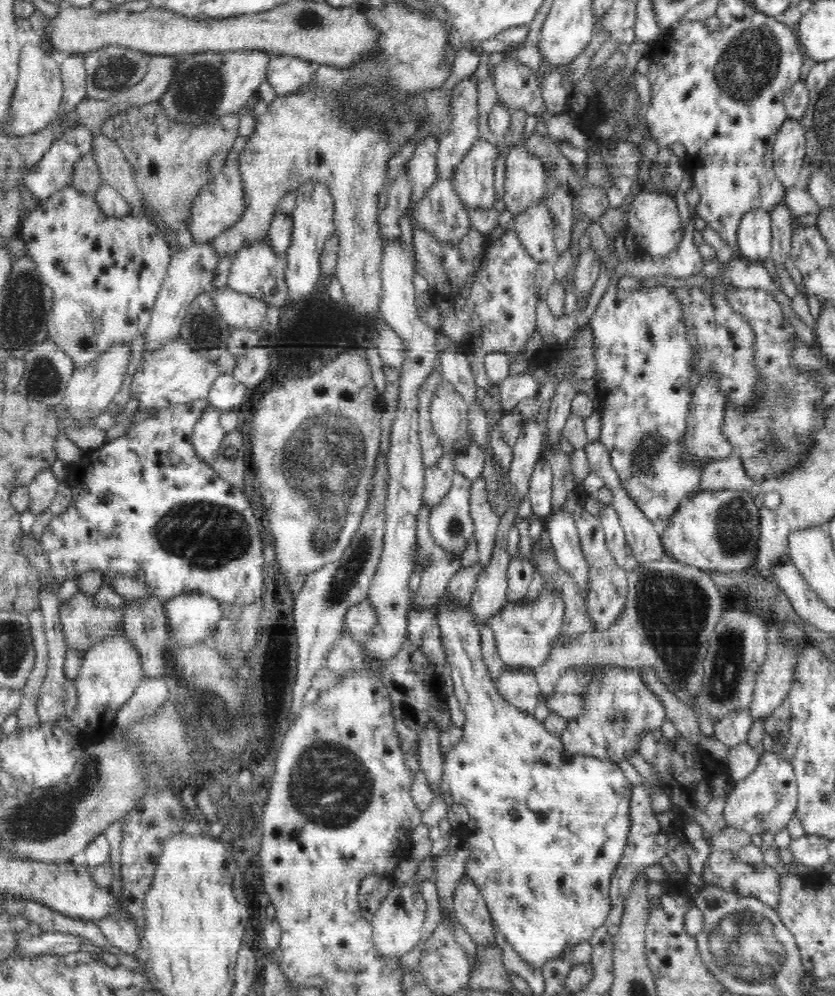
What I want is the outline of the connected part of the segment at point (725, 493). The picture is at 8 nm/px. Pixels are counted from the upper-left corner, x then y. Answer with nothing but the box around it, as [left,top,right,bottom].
[661,490,760,571]

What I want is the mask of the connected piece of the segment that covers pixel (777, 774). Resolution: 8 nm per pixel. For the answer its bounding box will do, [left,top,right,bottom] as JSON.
[723,751,798,836]

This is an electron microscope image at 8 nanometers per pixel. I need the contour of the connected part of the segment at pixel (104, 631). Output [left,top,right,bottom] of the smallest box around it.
[60,592,123,653]

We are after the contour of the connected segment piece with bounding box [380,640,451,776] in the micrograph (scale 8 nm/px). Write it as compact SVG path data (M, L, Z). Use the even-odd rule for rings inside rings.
M406 640L398 654L392 656L382 668L381 681L383 685L388 689L391 694L391 707L392 716L395 717L396 737L400 737L400 747L404 751L404 757L406 757L406 767L410 767L412 776L419 769L418 756L414 755L414 750L418 750L417 744L419 743L420 733L424 732L424 726L435 722L439 732L446 733L451 724L451 714L448 708L448 696L444 693L444 674L445 672L436 672L432 666L432 662L424 655L424 652L420 651L420 646L415 642Z

